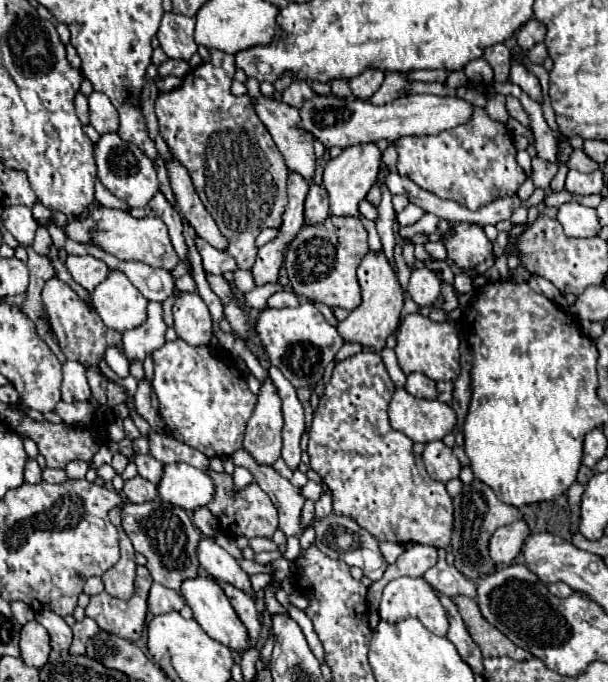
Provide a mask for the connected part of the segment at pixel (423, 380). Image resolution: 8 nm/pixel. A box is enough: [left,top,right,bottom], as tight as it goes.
[405,374,437,400]

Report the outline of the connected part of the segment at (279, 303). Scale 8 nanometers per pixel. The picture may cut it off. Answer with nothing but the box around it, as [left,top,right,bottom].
[267,292,299,308]

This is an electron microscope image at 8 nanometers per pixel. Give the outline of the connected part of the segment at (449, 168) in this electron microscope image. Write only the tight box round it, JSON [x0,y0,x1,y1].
[397,106,527,210]

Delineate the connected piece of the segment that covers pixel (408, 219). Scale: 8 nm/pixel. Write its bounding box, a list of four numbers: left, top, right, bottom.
[397,204,425,226]

